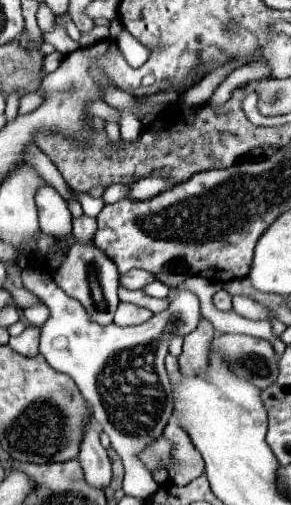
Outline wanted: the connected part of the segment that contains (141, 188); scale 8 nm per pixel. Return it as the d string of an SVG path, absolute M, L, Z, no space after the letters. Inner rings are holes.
M144 178L144 180L138 180L134 184L130 184L130 200L148 200L164 190L170 190L174 188L176 182L170 180L170 178Z

